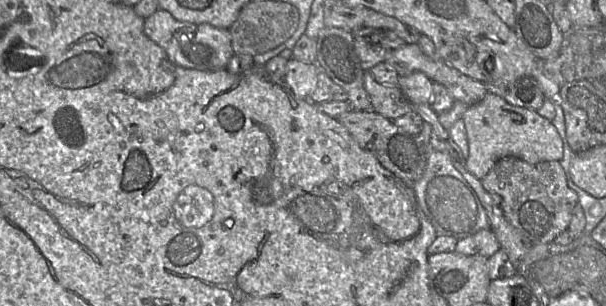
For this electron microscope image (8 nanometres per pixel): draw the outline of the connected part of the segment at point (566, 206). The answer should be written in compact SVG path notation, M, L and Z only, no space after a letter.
M514 156L499 159L485 177L482 186L488 193L496 193L503 199L503 215L507 221L527 237L532 245L547 244L568 229L578 195L567 184L566 174L559 161L530 164Z

